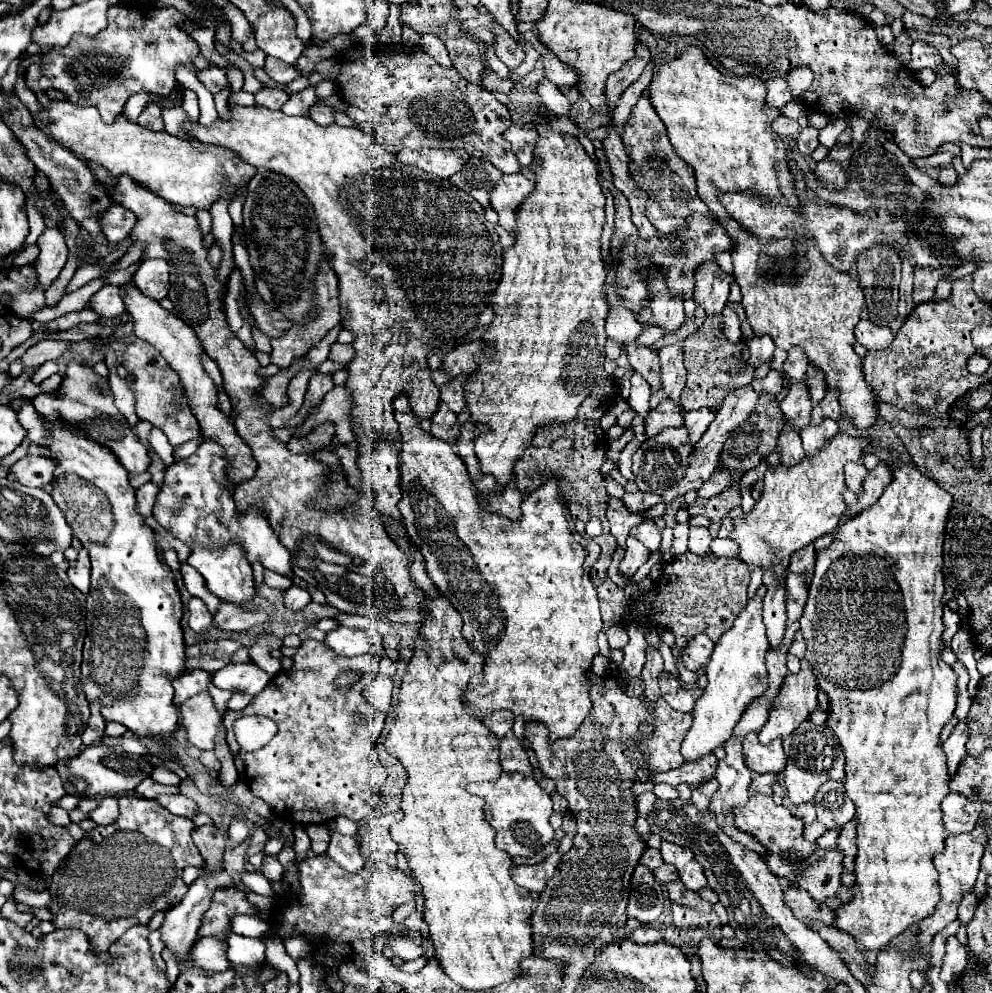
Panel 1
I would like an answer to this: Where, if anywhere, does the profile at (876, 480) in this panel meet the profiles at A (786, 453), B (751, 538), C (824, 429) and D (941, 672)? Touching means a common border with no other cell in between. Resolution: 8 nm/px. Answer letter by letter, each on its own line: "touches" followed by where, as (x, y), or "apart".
A: apart
B: touches (840, 515)
C: apart
D: touches (877, 498)

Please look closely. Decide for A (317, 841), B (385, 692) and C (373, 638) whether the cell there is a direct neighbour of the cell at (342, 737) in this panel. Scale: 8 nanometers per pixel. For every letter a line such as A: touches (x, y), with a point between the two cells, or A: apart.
A: touches (317, 824)
B: touches (365, 697)
C: touches (349, 656)

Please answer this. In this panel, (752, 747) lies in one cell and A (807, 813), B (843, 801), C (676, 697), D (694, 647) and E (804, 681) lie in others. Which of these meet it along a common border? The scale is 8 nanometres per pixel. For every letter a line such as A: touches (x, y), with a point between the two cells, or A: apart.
A: apart
B: apart
C: apart
D: apart
E: touches (769, 742)

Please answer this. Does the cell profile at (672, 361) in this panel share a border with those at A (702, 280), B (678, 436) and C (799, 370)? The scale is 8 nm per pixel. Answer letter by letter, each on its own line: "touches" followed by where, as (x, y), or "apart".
A: apart
B: apart
C: apart

